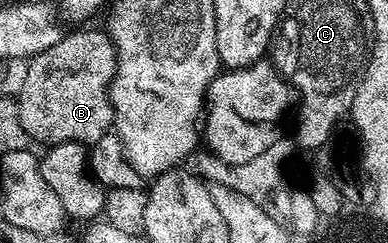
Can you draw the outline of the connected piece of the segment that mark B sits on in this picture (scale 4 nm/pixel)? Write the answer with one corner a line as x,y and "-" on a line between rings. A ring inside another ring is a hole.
87,29
71,34
68,32
61,37
59,43
32,58
28,65
21,83
21,91
17,94
17,102
23,129
27,131
30,140
48,146
58,145
60,142
82,142
91,147
112,130
115,114
111,88
114,75
117,73
117,51
104,30

